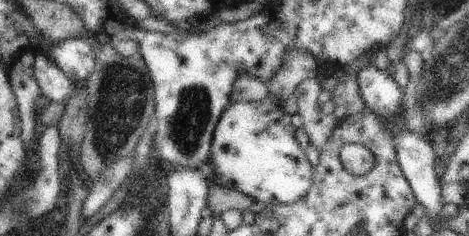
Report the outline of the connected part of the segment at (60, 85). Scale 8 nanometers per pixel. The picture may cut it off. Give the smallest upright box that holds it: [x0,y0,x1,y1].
[33,53,80,102]

